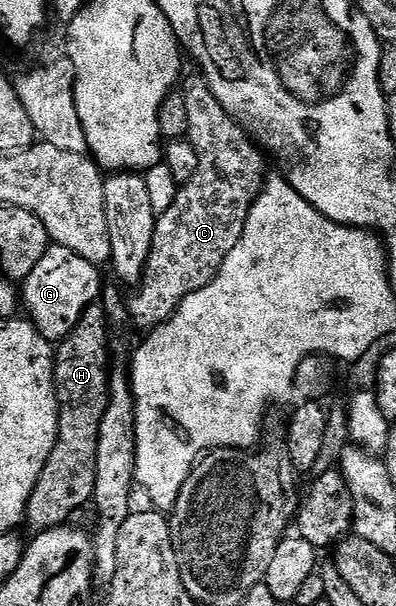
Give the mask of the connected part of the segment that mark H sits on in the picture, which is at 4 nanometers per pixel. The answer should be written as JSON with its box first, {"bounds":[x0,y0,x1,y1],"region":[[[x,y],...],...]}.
{"bounds":[24,302,110,533],"region":[[[97,302],[85,310],[82,318],[78,318],[78,326],[65,340],[59,341],[54,352],[52,365],[52,381],[56,383],[58,398],[58,438],[54,442],[54,450],[50,450],[50,458],[46,458],[46,466],[42,466],[42,474],[38,474],[38,482],[28,499],[24,511],[26,524],[32,527],[33,533],[45,532],[69,523],[68,520],[79,508],[88,508],[94,494],[94,466],[98,458],[98,426],[102,426],[102,414],[106,414],[108,405],[108,378],[110,375],[110,325],[104,312],[103,303]]]}

